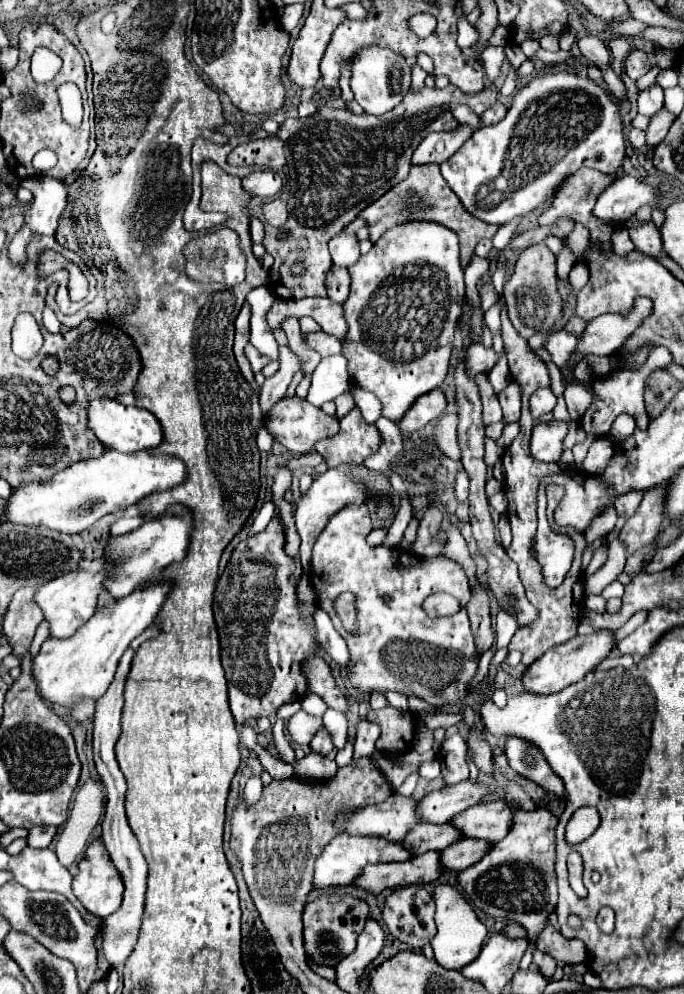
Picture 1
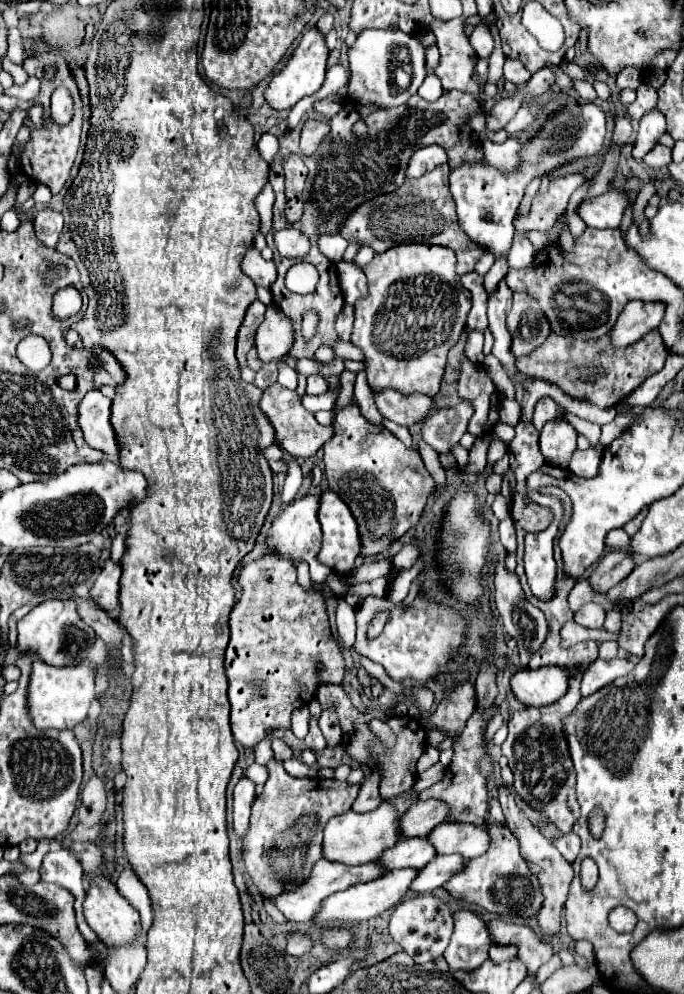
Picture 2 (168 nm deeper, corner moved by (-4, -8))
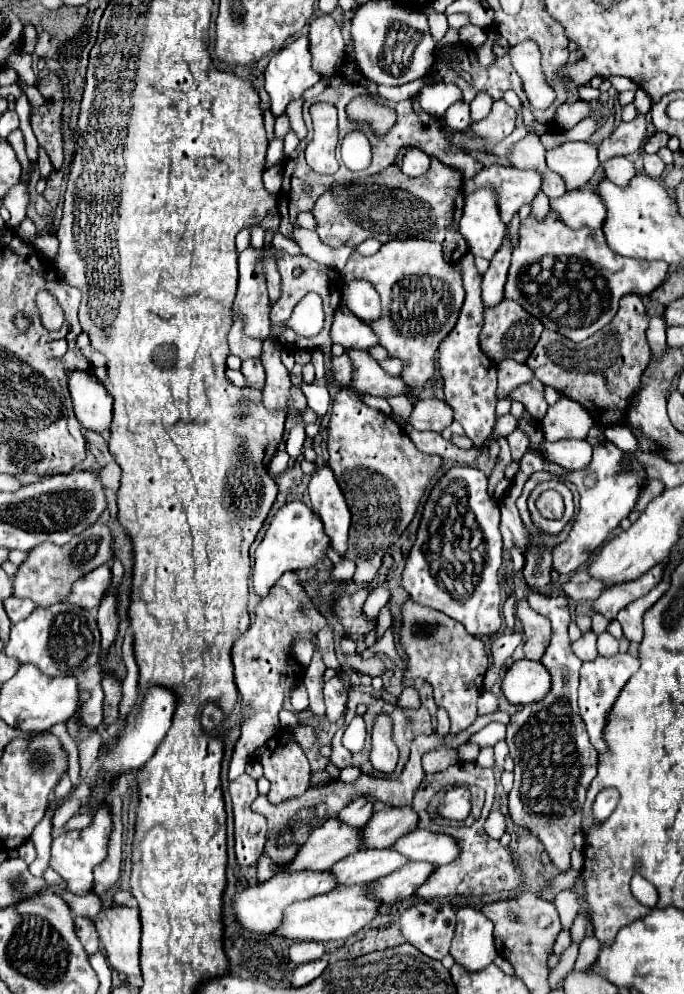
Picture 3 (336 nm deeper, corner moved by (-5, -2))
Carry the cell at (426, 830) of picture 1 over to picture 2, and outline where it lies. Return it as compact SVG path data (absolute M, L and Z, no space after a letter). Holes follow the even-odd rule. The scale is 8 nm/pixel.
M404 838L392 850L386 850L380 862L382 866L386 866L386 870L408 866L416 866L420 870L432 858L436 858L436 848L428 842L428 838Z

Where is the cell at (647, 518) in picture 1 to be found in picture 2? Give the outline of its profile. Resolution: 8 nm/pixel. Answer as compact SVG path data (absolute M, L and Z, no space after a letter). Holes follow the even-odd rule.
M612 550L600 560L598 568L588 576L588 580L596 590L608 592L612 586L624 580L634 570L634 566L634 554L630 554L628 550Z

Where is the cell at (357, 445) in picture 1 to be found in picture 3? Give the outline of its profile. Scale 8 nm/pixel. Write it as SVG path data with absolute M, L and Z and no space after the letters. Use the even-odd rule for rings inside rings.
M347 350L351 366L353 366L353 378L351 384L341 388L332 402L331 417L327 426L327 448L329 452L329 466L335 472L335 478L339 480L341 492L347 500L347 506L351 510L351 528L349 528L349 546L345 552L345 558L353 560L357 570L353 574L353 582L359 586L369 584L377 570L381 568L385 552L395 544L395 540L403 534L403 530L409 526L409 522L415 516L415 510L419 506L419 500L423 492L427 490L427 484L431 482L431 476L435 476L441 468L439 456L423 454L415 448L411 438L405 434L405 430L383 412L377 412L375 408L369 408L360 396L363 392L387 392L387 384L405 384L399 376L389 376L367 350Z

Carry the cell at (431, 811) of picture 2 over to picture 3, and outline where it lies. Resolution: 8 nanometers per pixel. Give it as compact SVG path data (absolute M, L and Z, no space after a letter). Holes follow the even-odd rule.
M383 808L361 828L363 848L389 848L417 828L417 814L409 808Z

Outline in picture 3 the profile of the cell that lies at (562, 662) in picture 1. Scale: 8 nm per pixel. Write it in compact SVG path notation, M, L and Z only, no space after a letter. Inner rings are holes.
M517 660L505 674L501 682L501 692L509 700L509 704L531 704L539 702L547 688L551 688L551 674L541 662L533 660Z

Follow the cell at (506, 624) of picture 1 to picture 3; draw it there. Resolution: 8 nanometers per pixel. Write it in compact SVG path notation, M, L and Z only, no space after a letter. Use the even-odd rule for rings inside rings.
M517 632L498 634L492 638L491 651L493 664L502 669L506 659L512 656L516 647L522 643L522 635Z

